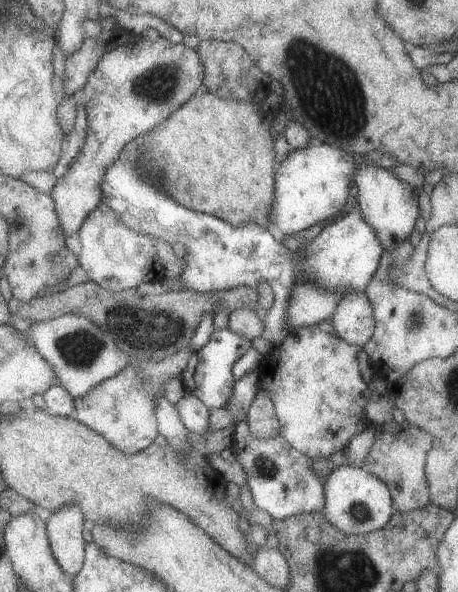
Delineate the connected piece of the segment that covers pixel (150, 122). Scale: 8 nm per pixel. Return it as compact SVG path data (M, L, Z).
M160 36L153 42L139 39L137 44L122 44L101 55L79 92L87 114L88 128L84 144L70 161L66 174L57 179L50 194L59 227L65 237L72 236L84 222L85 216L101 202L99 182L105 168L118 158L121 148L138 135L148 135L158 123L164 122L181 104L198 93L202 89L203 76L203 64L195 50L183 42L171 43Z

